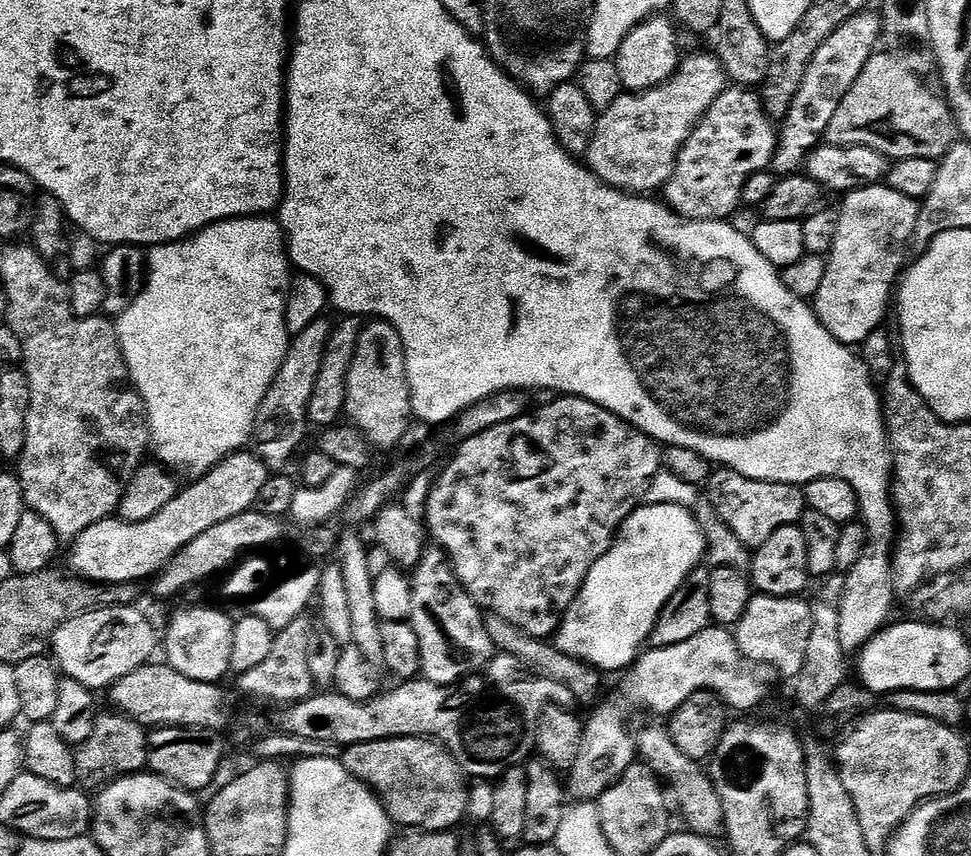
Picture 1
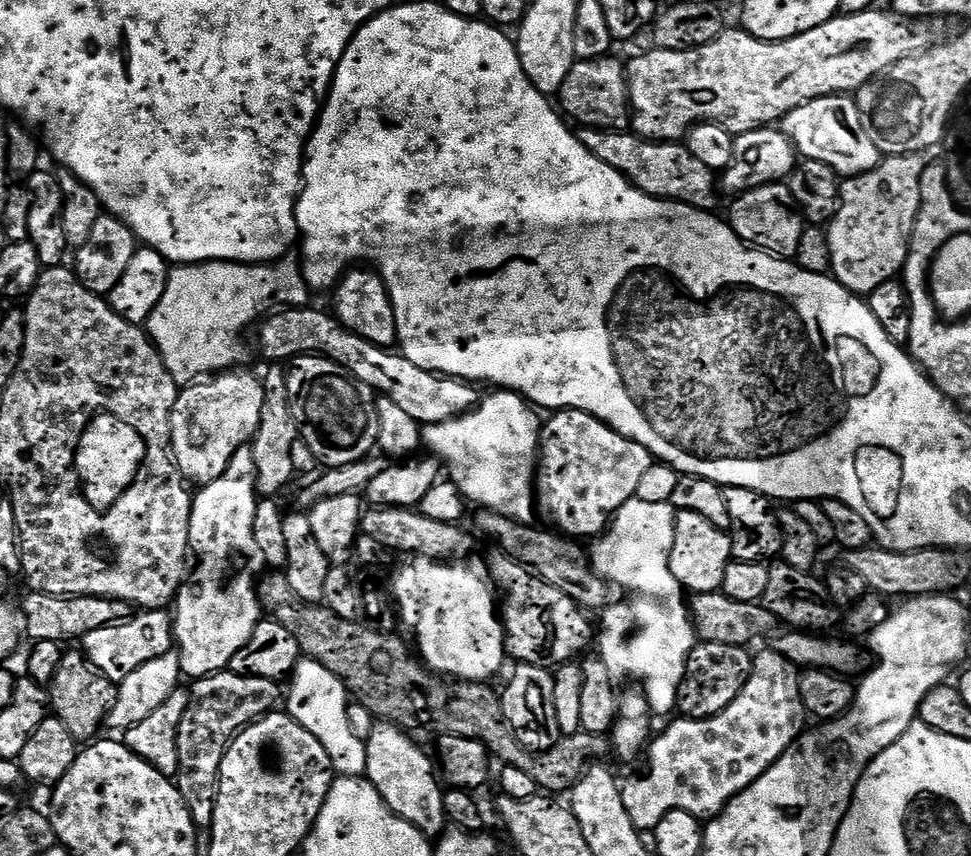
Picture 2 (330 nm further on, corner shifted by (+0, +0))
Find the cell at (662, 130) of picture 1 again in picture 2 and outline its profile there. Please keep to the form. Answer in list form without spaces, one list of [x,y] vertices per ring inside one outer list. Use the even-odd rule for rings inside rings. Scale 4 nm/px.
[[[869,10],[850,14],[849,12],[837,14],[831,20],[822,22],[822,26],[814,26],[814,30],[806,30],[806,34],[798,34],[794,38],[785,40],[759,40],[743,30],[726,30],[714,42],[703,44],[697,48],[683,48],[683,50],[666,50],[665,48],[653,47],[652,52],[644,52],[641,56],[636,56],[631,61],[627,61],[628,69],[628,98],[630,108],[634,115],[631,117],[630,124],[637,136],[643,136],[645,140],[662,140],[665,142],[680,142],[687,137],[688,133],[696,127],[697,124],[714,123],[720,124],[727,132],[739,134],[741,132],[753,132],[759,128],[766,128],[775,125],[784,119],[784,116],[798,106],[802,106],[811,100],[817,100],[823,96],[834,96],[837,94],[855,94],[863,84],[869,84],[876,76],[882,75],[887,68],[893,68],[898,62],[906,58],[916,56],[920,52],[937,43],[938,36],[931,28],[929,21],[924,18],[905,18],[896,15],[895,11],[880,12],[881,10]]]

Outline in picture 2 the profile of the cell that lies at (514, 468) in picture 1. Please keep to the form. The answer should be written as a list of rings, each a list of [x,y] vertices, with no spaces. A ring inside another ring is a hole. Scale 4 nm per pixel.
[[[556,410],[543,425],[536,473],[538,508],[569,538],[601,535],[623,504],[634,499],[646,470],[654,462],[652,453],[638,442],[618,434],[598,418],[582,410]]]

